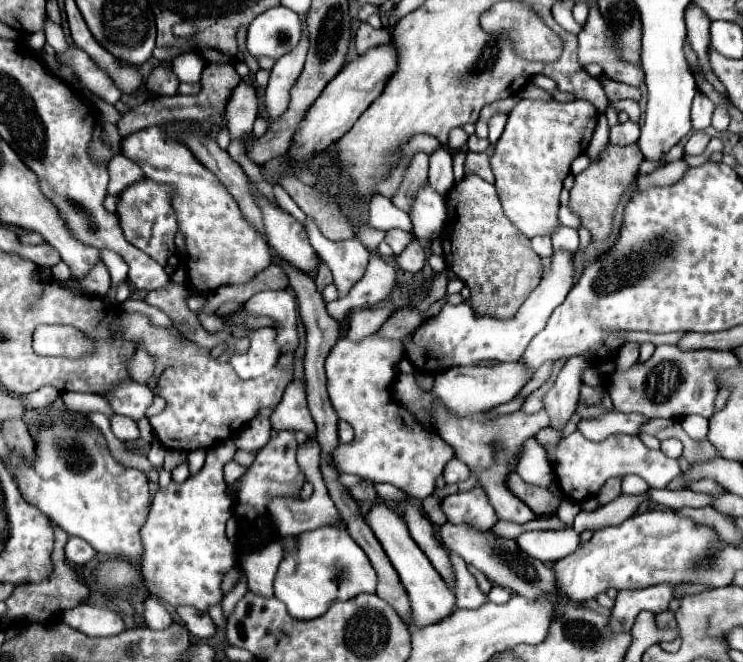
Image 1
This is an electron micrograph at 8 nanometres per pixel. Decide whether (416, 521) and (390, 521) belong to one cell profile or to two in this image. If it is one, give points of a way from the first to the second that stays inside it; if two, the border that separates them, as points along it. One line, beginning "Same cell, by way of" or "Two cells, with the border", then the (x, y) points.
Two cells, with the border (398, 509), (406, 521), (410, 536), (418, 544), (420, 550), (428, 557), (428, 560), (436, 569), (436, 572), (440, 574), (442, 580), (452, 590)

